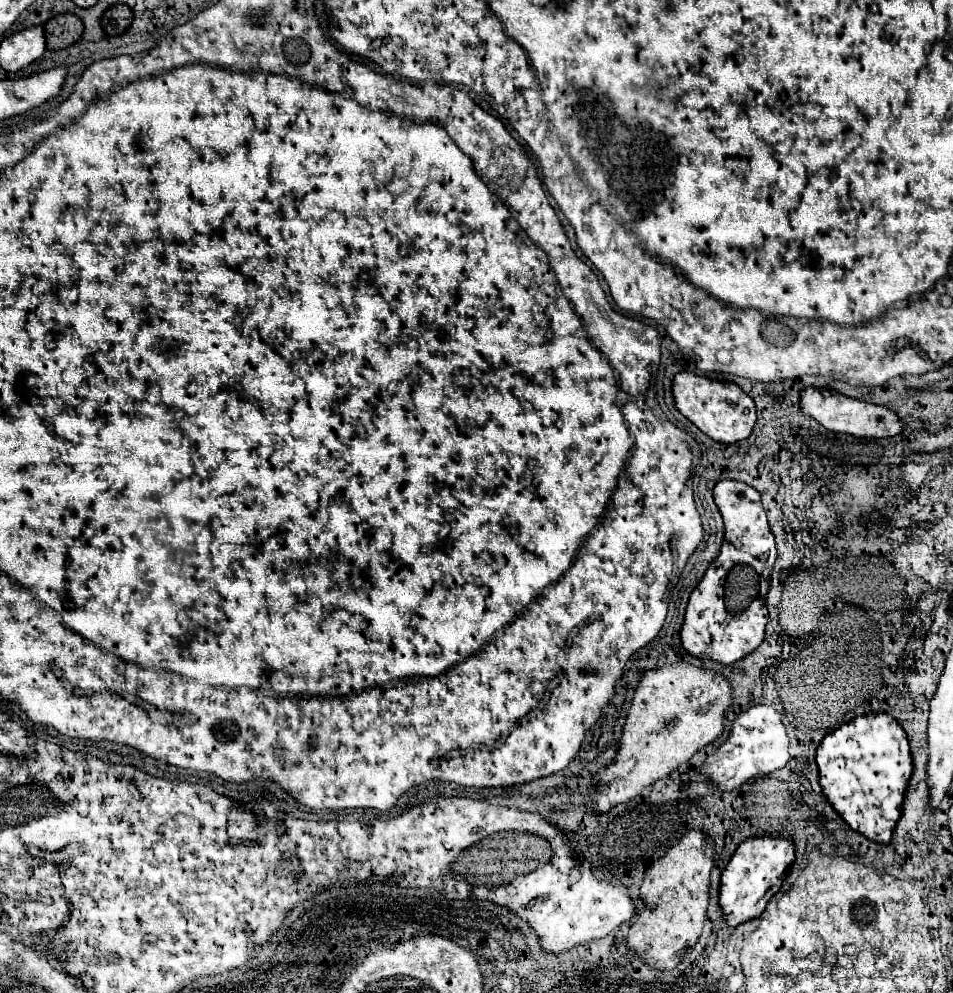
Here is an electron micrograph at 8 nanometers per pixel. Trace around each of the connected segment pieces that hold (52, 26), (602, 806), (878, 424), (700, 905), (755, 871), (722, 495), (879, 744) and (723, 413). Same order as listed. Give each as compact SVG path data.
M58 15L54 19L50 19L44 25L46 31L46 45L50 51L58 51L58 49L66 49L70 45L74 45L82 33L84 33L84 23L76 17L76 15Z
M686 661L646 671L636 687L632 707L628 709L616 761L594 777L600 795L590 795L586 805L598 813L606 813L610 807L640 795L650 783L676 771L698 749L724 733L724 719L732 707L732 693L732 685L722 673Z
M808 387L802 391L800 405L802 405L804 413L808 413L822 427L826 427L828 431L834 431L834 433L848 433L854 437L876 439L876 437L894 437L904 431L904 421L894 411L880 407L880 405L874 405L874 403L866 403L860 399L840 395L836 391L822 391L816 387Z
M692 829L650 867L640 887L644 907L628 931L628 947L636 951L644 963L656 969L674 969L684 951L696 945L710 901L710 871L714 859L714 839L700 829Z
M750 837L738 845L730 863L722 871L720 885L720 907L728 925L736 927L744 921L758 917L772 895L780 889L788 875L790 865L796 859L796 845L792 837Z
M724 479L714 487L714 501L724 519L724 529L726 529L724 545L722 545L720 555L710 563L706 575L702 577L702 581L690 595L680 639L688 653L696 657L710 657L724 665L732 665L738 659L750 655L764 639L764 627L768 623L766 593L770 587L772 565L776 561L776 543L766 519L766 511L760 501L760 493L756 489L740 481Z
M888 713L860 715L822 739L816 763L822 791L838 815L868 839L890 843L912 777L912 753L902 725Z
M682 371L674 377L672 393L674 393L676 409L710 439L718 443L736 443L752 433L752 427L756 423L754 401L736 383Z

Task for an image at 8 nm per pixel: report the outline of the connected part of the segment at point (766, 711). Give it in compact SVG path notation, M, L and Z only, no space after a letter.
M772 705L750 707L734 719L730 737L708 757L706 765L702 767L702 775L710 783L718 785L720 791L732 791L756 775L768 775L786 767L790 761L788 743L786 727L780 719L780 713Z

